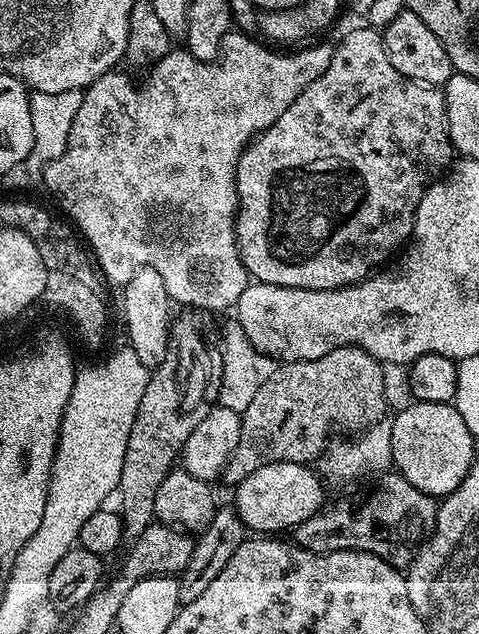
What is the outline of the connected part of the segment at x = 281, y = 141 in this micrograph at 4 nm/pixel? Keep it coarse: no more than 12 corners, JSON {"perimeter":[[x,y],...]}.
{"perimeter":[[352,30],[236,169],[255,281],[361,282],[453,165]]}

